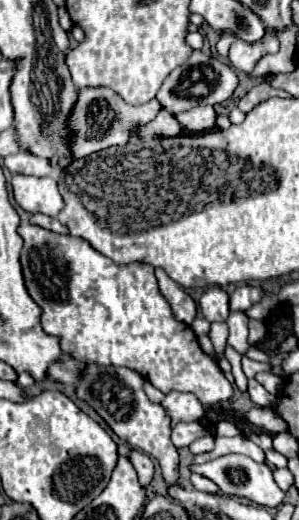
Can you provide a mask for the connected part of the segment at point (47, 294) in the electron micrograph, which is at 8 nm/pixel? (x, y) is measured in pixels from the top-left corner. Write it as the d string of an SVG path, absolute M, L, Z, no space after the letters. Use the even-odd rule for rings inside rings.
M22 222L18 234L24 238L20 262L28 294L42 308L44 332L58 336L60 346L66 354L90 364L102 364L102 366L112 364L132 368L164 394L170 390L192 392L202 404L210 406L232 398L234 394L232 384L224 378L218 364L208 354L202 352L192 328L178 322L172 316L170 304L162 298L154 276L154 268L150 264L134 262L126 266L116 266L110 258L96 252L86 240L72 238L68 234L54 234L28 222Z

